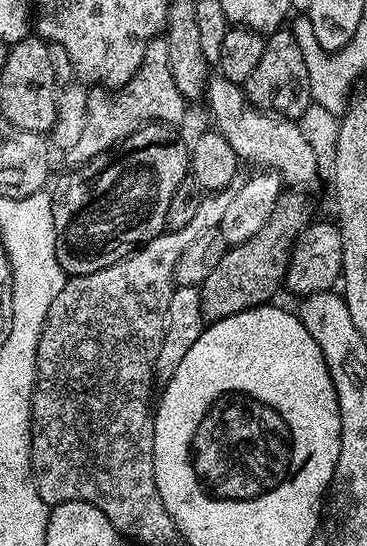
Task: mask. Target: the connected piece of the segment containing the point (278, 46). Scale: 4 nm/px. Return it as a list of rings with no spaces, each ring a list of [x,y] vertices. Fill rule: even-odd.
[[[279,28],[266,38],[264,56],[260,56],[260,64],[256,64],[256,72],[248,76],[244,89],[252,105],[268,114],[276,114],[279,118],[301,119],[301,114],[312,106],[308,68],[290,28]]]

